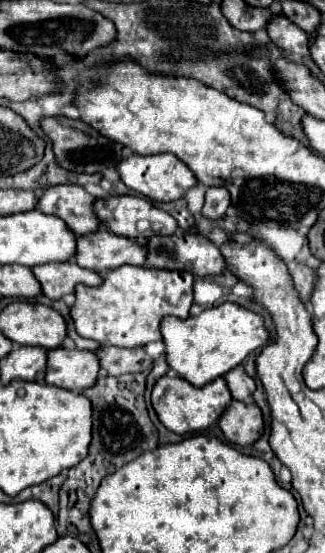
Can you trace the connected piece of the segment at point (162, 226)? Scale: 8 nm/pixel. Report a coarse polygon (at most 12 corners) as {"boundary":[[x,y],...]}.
{"boundary":[[100,197],[100,229],[146,239],[170,235],[172,215],[144,197]]}

